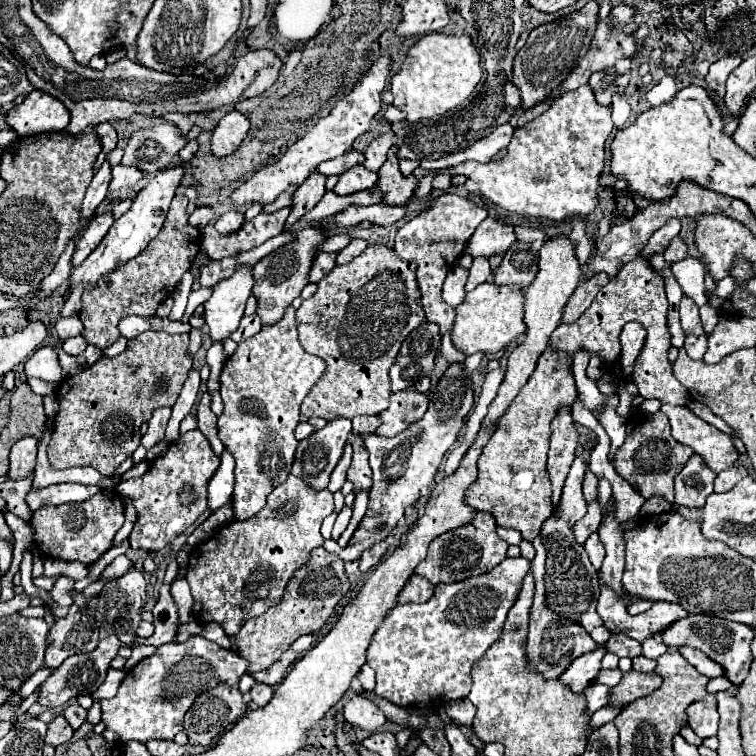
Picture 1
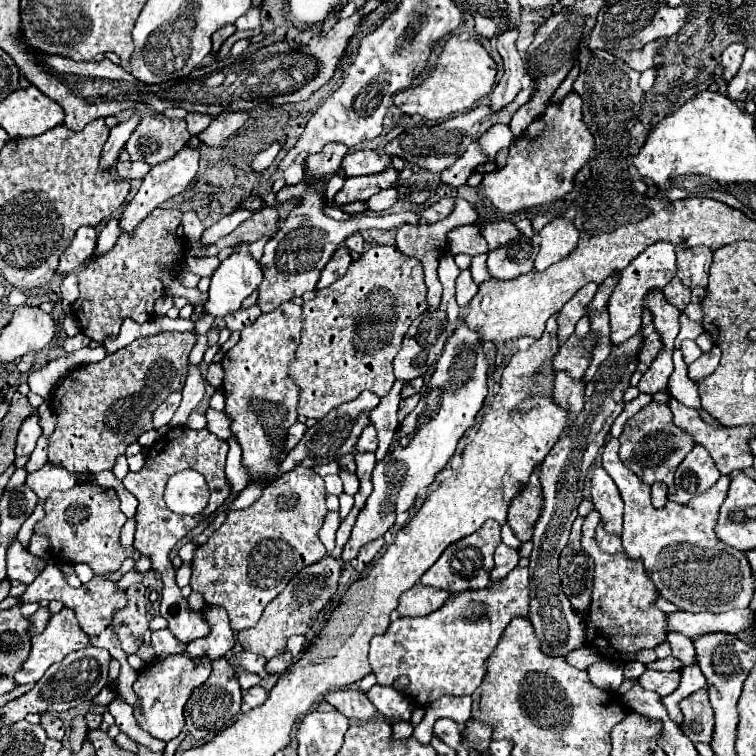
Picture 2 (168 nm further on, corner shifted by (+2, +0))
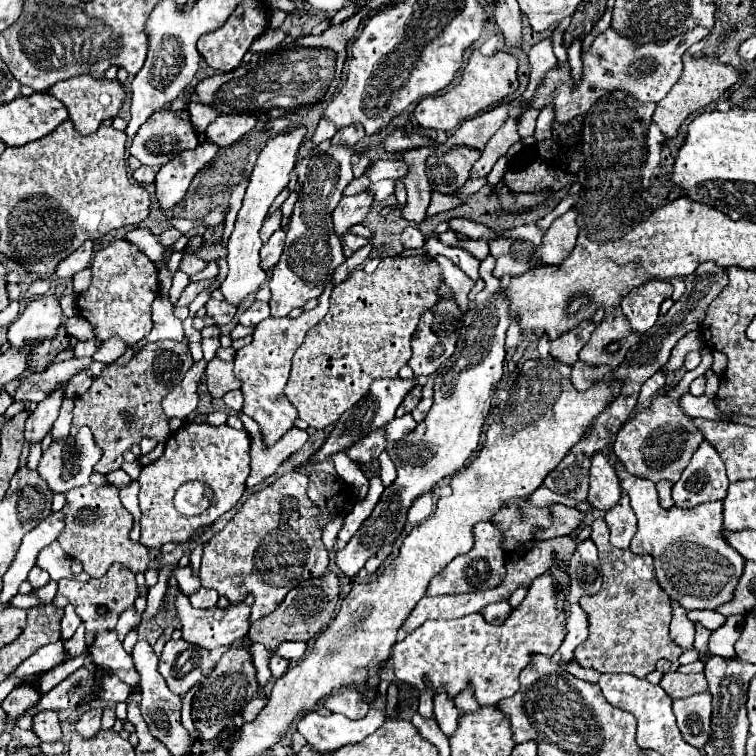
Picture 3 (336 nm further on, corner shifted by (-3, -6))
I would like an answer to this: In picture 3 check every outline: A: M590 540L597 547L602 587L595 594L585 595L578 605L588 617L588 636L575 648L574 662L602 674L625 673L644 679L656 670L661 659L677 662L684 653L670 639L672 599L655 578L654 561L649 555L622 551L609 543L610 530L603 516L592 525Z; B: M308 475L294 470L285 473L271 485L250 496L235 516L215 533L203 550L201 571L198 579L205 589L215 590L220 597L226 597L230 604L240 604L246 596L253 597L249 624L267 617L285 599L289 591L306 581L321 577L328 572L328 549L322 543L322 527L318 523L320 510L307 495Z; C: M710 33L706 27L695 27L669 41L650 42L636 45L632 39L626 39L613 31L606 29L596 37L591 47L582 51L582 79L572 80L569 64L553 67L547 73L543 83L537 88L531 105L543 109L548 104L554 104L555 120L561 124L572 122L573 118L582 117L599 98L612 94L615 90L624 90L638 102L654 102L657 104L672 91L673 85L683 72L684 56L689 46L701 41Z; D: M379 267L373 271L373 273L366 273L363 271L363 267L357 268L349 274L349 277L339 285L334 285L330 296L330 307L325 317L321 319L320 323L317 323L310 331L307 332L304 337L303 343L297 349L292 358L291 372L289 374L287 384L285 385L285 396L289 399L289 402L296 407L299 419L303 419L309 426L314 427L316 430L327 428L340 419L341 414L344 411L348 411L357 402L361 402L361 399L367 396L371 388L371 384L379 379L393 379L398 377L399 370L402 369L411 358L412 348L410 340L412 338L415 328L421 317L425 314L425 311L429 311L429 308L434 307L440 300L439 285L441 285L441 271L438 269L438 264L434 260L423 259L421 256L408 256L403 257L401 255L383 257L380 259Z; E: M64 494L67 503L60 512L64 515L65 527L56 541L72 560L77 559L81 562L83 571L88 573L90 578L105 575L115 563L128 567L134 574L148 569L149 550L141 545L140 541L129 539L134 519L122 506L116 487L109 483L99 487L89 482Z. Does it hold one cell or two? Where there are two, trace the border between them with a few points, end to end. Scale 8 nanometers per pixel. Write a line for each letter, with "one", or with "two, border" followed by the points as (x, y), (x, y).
A: one
B: one
C: one
D: one
E: one

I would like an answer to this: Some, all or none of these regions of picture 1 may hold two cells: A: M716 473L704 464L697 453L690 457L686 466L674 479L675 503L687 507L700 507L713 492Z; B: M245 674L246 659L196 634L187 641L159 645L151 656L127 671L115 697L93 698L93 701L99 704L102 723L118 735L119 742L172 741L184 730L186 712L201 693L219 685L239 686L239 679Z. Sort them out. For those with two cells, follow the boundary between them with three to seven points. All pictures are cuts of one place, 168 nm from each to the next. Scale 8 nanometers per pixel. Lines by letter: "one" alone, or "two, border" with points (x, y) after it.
A: one
B: one

